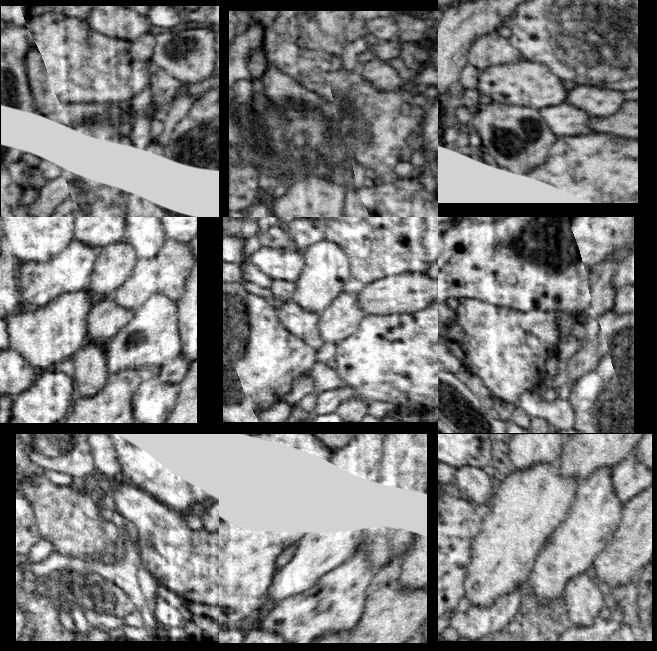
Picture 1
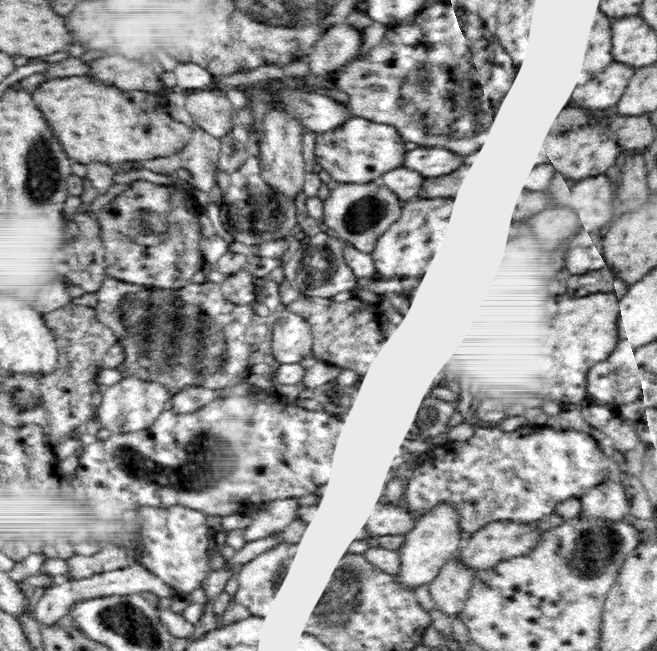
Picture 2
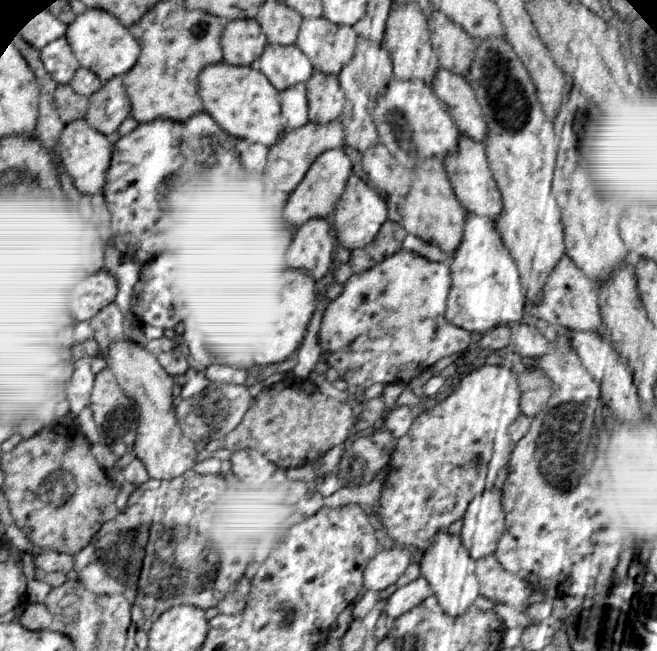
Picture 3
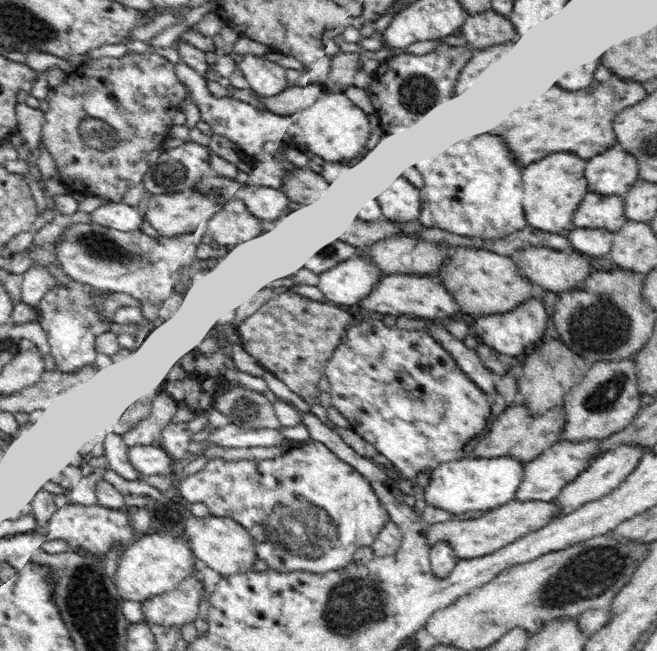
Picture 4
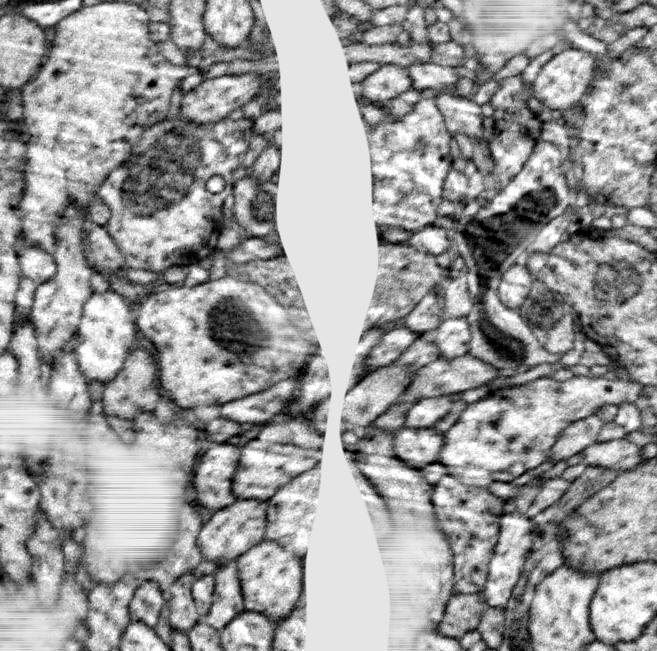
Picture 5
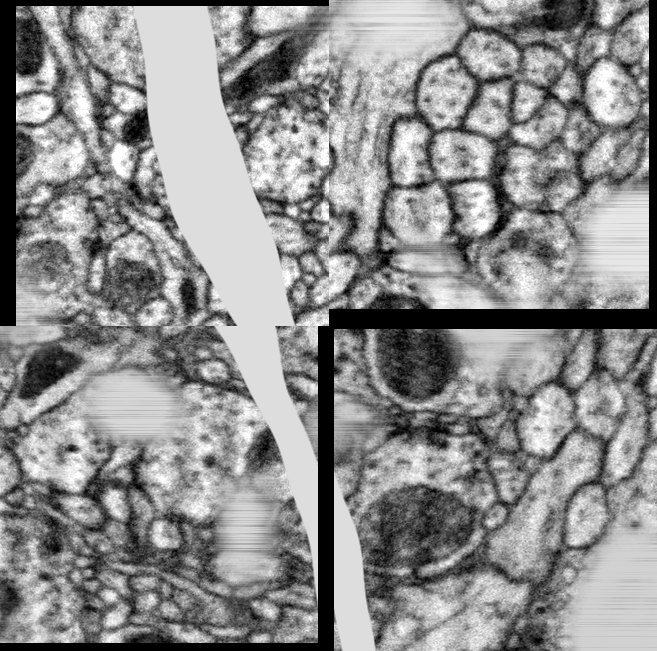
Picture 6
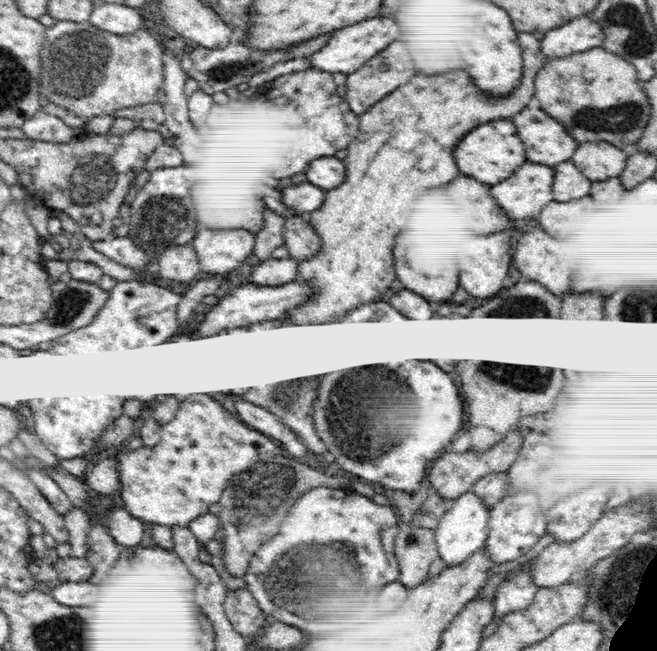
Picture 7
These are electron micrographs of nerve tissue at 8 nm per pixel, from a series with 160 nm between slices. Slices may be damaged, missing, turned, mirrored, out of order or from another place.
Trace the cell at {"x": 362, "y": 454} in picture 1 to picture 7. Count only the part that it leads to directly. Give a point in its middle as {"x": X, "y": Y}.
{"x": 464, "y": 529}

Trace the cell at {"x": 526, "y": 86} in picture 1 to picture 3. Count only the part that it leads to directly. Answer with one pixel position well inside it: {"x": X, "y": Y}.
{"x": 165, "y": 292}

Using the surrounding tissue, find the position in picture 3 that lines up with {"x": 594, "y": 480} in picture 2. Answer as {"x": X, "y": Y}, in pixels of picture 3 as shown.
{"x": 521, "y": 384}

